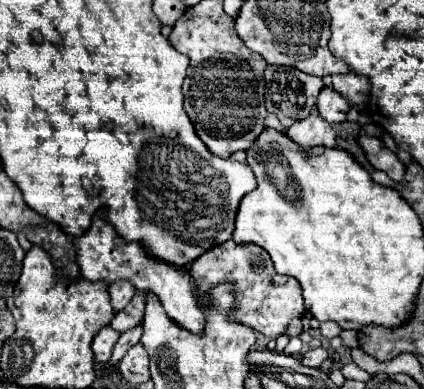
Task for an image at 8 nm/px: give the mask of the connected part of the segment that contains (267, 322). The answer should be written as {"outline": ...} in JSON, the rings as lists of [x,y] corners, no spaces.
{"outline":[[[232,240],[218,244],[210,250],[206,250],[202,256],[198,256],[190,264],[190,274],[200,282],[200,292],[206,292],[212,284],[230,280],[236,284],[238,294],[238,312],[236,318],[248,326],[252,326],[256,332],[264,336],[280,336],[286,332],[286,326],[294,318],[302,318],[306,314],[302,288],[296,278],[282,276],[274,272],[272,260],[264,248],[256,244],[236,244]]]}

